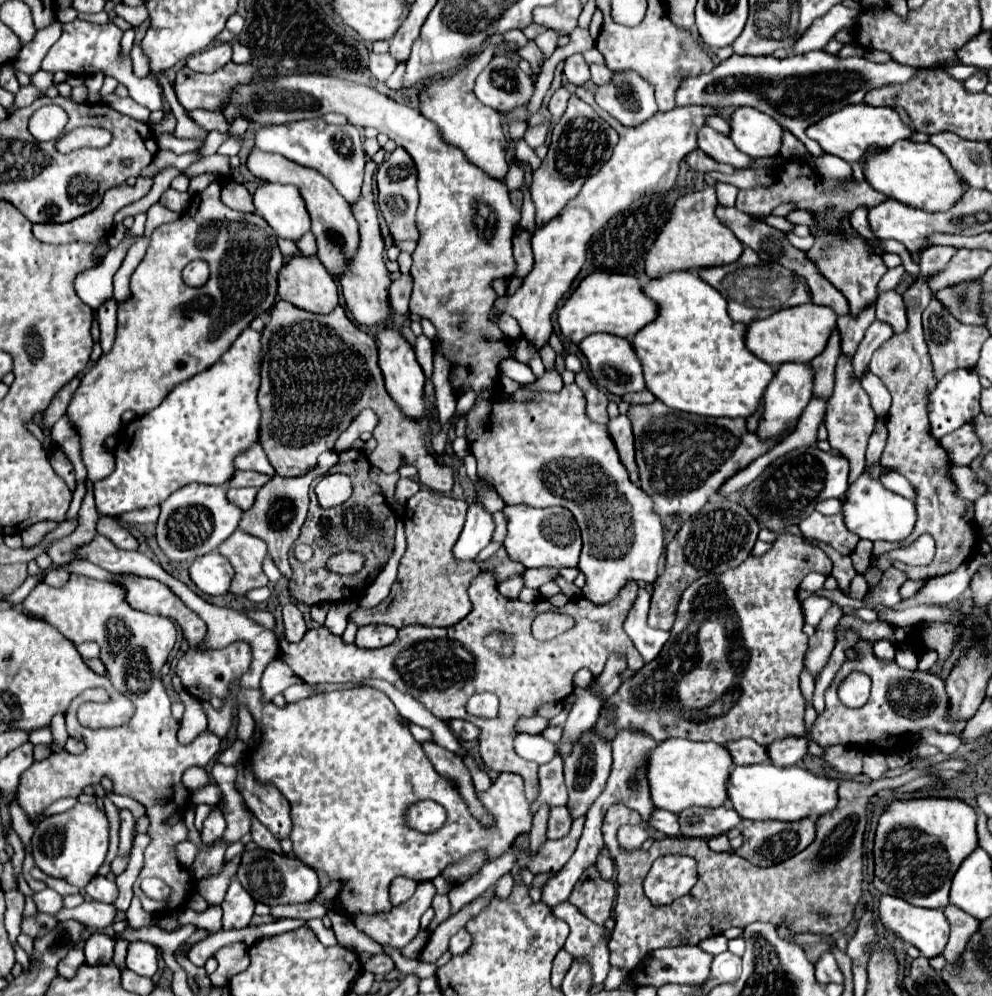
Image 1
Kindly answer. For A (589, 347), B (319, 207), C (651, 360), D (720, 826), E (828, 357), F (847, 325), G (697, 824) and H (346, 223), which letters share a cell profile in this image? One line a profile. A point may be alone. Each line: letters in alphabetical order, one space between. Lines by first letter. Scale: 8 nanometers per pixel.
A
B H
C
D G
E
F

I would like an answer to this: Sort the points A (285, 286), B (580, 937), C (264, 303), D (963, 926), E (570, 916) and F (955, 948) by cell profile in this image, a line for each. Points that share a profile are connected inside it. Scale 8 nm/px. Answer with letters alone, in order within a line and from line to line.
A
B E
C
D F

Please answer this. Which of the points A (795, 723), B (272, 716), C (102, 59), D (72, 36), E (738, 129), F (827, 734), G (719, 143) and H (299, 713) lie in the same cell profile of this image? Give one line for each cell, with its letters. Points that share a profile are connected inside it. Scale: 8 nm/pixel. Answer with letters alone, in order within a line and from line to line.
A
B H
C D
E
F
G

